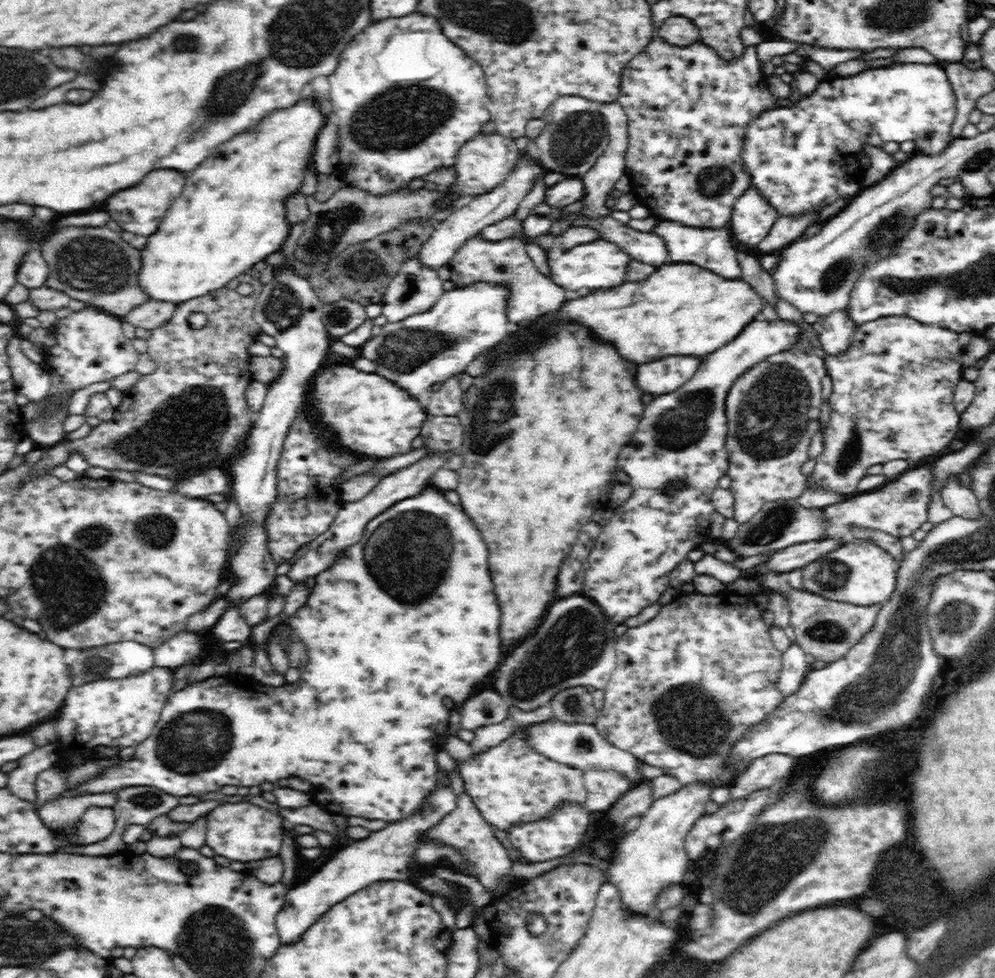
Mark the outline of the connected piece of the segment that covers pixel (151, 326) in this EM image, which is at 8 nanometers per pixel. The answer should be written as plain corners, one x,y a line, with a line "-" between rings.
146,301
125,315
124,320
150,332
165,325
172,318
175,307
168,303

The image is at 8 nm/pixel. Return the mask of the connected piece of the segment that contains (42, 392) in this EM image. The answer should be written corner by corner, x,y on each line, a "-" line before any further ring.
22,336
16,337
8,346
9,365
18,392
28,400
40,400
52,391
52,377
46,364
30,360
22,350

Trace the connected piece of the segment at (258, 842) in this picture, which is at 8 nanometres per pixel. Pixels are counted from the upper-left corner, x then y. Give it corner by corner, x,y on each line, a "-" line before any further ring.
244,801
218,806
210,811
207,817
205,845
212,848
214,854
231,861
238,860
245,863
276,857
280,854
283,821
280,822
280,818
269,810
252,804
250,801

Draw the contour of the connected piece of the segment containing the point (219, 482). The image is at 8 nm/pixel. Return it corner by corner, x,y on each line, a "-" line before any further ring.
222,468
208,469
201,473
194,473
183,480
178,480
174,490
188,495
190,498
205,499
207,496
233,494
233,479
231,475
222,474

